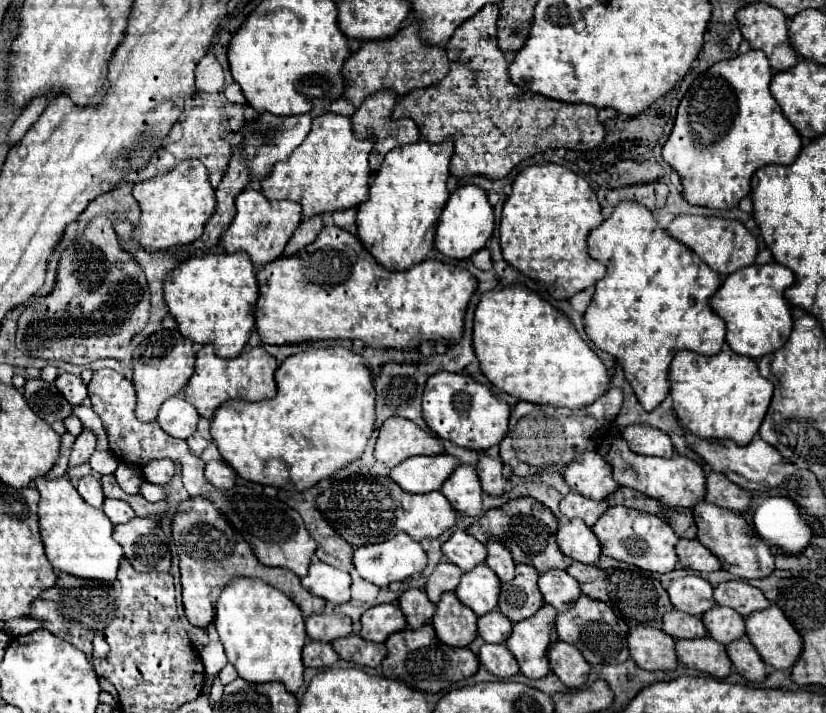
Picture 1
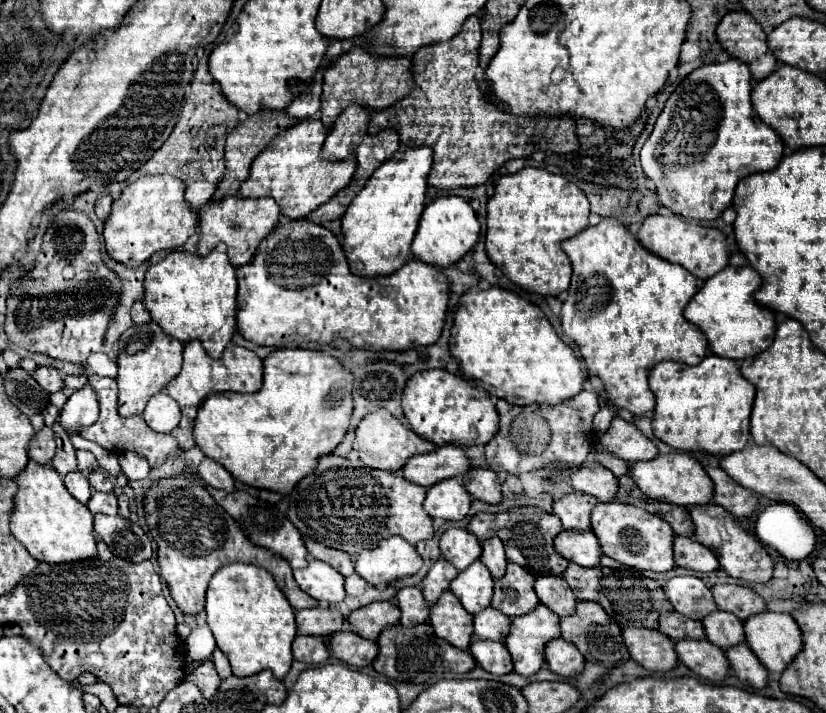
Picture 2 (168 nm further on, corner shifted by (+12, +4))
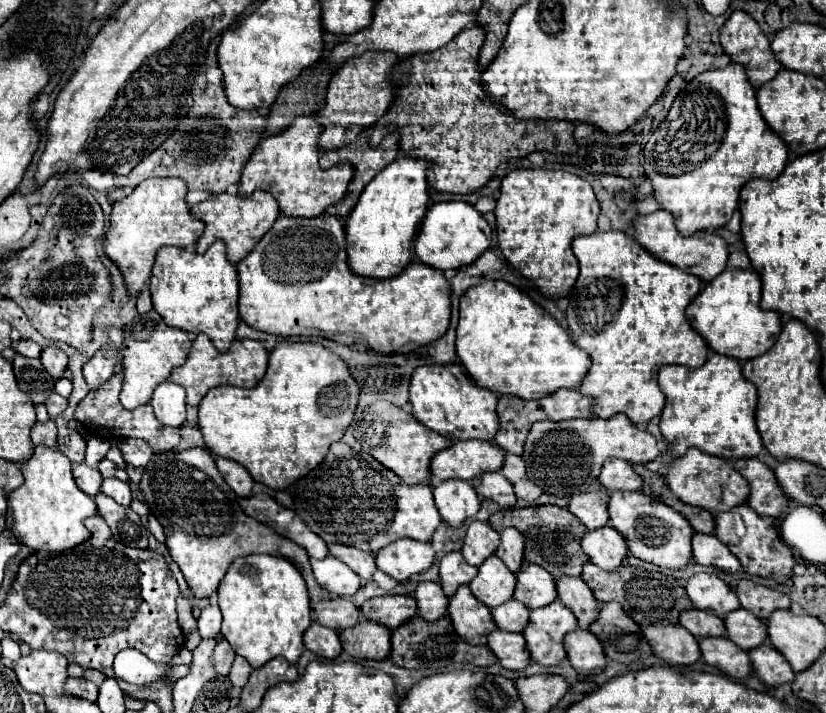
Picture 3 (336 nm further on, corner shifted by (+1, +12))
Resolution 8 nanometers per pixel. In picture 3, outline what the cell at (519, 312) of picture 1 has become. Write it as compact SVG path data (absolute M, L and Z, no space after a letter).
M483 280L479 286L469 288L461 296L457 358L477 386L499 394L511 394L523 400L539 400L547 394L557 392L559 388L577 388L591 366L587 352L579 350L573 344L571 336L557 324L557 320L549 316L541 306L537 306L525 292L519 292L505 280Z

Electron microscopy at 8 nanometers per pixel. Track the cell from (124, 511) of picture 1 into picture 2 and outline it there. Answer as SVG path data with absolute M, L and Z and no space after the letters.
M94 492L90 502L86 504L92 514L118 514L118 502L116 494L104 494L104 492Z

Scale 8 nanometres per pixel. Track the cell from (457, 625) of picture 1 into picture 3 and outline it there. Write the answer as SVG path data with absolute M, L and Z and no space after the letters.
M461 586L451 598L449 616L459 636L469 644L485 644L487 636L497 628L491 610L471 594L469 586Z

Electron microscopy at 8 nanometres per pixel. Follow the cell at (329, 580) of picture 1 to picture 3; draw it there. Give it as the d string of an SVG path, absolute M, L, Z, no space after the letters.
M327 556L325 560L311 558L317 582L333 596L353 596L359 590L359 576L341 560Z

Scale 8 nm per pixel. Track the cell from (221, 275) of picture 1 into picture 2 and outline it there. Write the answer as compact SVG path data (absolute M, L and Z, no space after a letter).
M218 244L208 256L168 252L166 258L146 270L144 304L164 332L180 342L200 340L212 358L220 358L236 332L238 280L228 260L226 246Z

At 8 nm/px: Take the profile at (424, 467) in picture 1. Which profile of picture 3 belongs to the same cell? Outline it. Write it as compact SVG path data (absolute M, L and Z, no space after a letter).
M463 440L441 450L431 460L431 476L437 480L471 480L483 472L497 472L507 452L485 440Z

